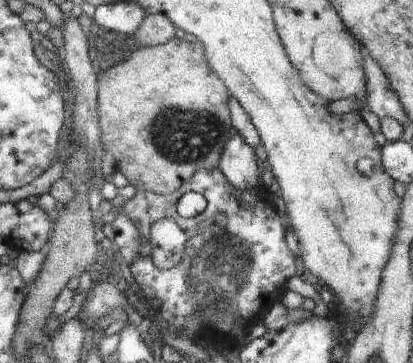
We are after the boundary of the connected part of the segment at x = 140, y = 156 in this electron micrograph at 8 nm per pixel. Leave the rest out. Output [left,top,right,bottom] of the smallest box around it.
[99,34,232,194]

